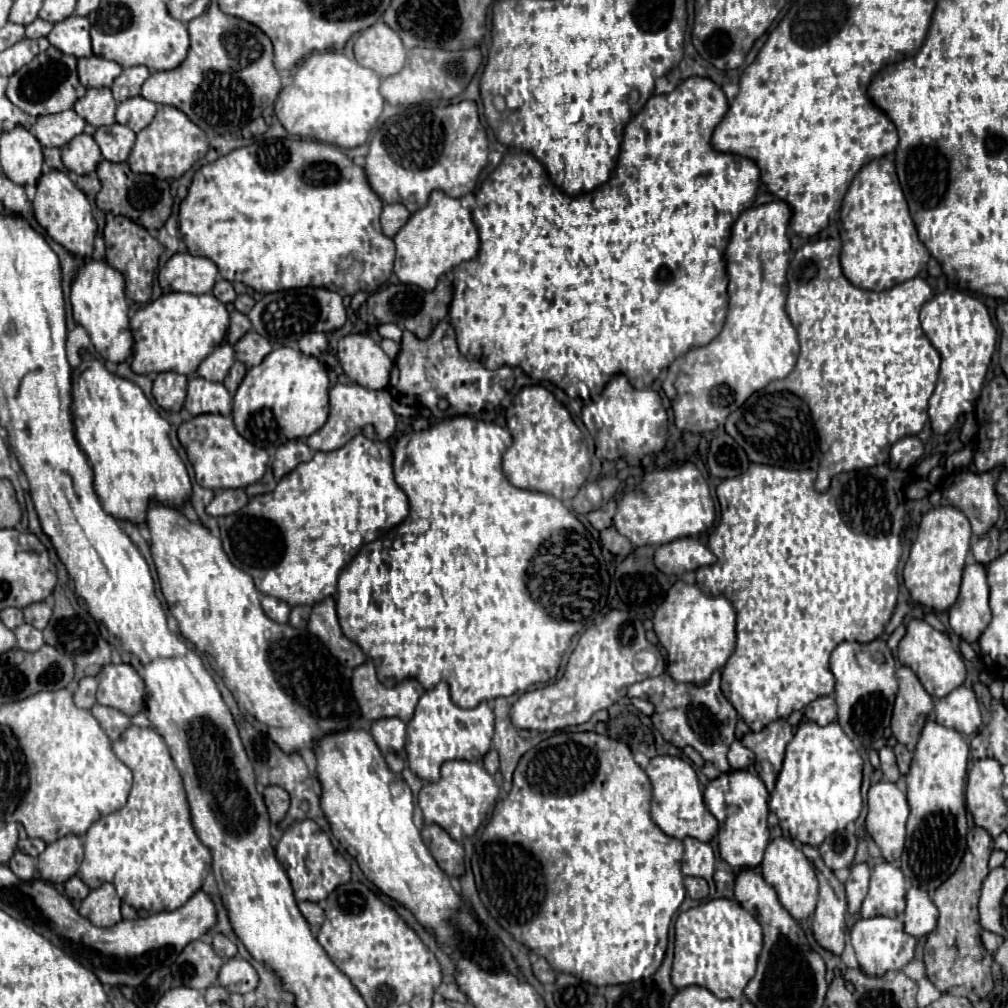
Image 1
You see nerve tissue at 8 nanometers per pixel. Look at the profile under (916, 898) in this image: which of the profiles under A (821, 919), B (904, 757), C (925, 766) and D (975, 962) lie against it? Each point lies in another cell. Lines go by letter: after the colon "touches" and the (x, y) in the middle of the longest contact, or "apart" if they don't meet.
A: apart
B: apart
C: touches (921, 888)
D: touches (937, 917)

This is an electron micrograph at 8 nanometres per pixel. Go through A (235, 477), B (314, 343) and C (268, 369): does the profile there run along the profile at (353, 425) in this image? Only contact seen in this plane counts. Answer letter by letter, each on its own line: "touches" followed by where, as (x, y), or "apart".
A: apart
B: apart
C: touches (327, 415)

